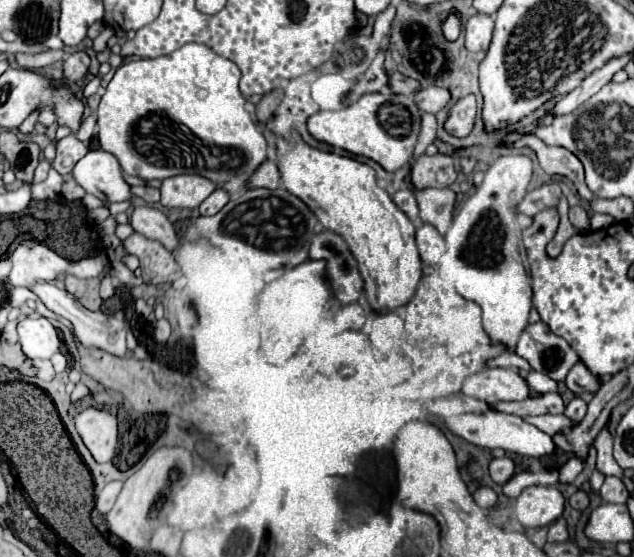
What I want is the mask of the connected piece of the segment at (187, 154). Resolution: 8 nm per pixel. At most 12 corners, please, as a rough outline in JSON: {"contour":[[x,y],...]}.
{"contour":[[194,42],[122,64],[100,148],[230,194],[266,160],[234,62]]}

